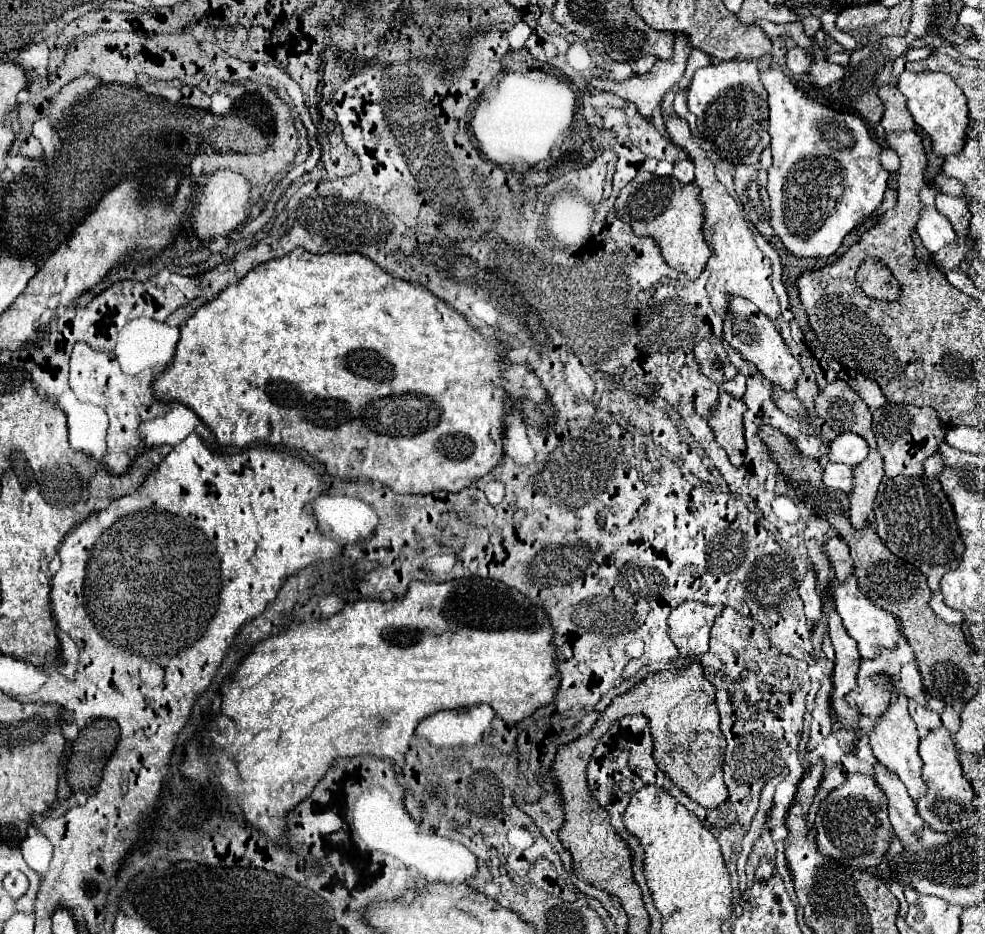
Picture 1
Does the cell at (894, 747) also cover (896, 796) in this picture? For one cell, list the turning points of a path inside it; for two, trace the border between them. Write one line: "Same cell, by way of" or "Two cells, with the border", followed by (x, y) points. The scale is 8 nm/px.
Two cells, with the border (876, 759), (891, 772), (894, 772), (894, 775), (899, 777), (899, 780), (907, 787), (909, 796), (916, 801)

